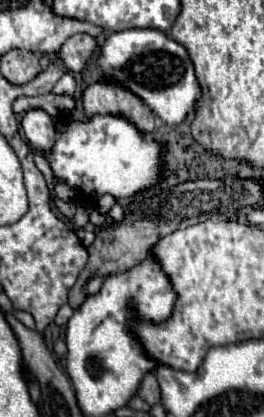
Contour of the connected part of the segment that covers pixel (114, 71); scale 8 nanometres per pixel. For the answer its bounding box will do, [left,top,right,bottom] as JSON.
[100,28,202,124]

